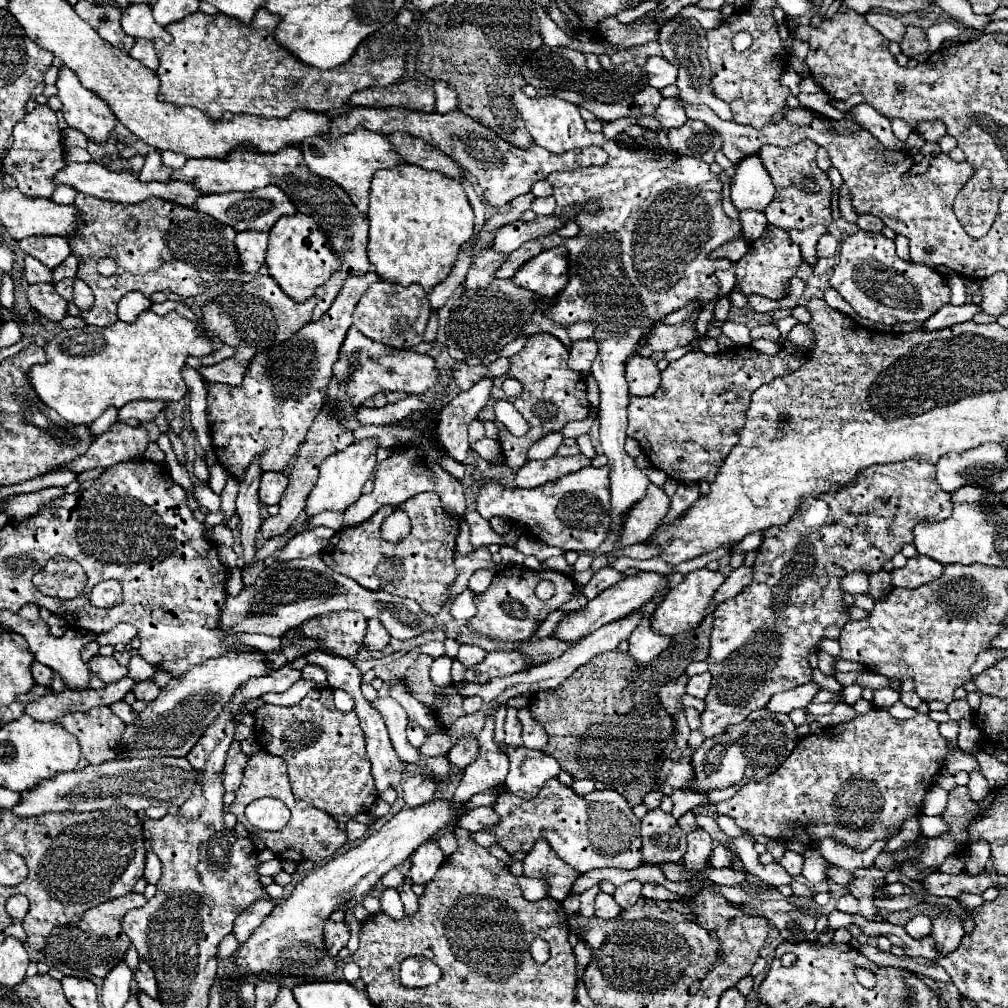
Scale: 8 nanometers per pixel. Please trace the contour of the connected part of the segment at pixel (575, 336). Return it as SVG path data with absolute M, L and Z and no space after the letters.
M575 322L567 328L569 336L571 336L571 342L575 340L583 340L583 338L591 338L593 332L595 332L595 324L591 322Z

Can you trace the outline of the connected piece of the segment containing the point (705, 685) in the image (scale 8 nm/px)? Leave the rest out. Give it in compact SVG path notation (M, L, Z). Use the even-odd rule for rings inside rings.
M709 672L691 676L689 684L687 684L687 694L703 700L707 696L707 692L709 692L709 686L711 686L711 674Z

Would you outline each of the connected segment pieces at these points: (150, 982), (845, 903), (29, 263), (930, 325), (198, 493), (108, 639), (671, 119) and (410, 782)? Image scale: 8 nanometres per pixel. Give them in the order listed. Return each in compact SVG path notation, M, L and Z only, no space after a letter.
M141 962L139 970L135 972L135 980L139 984L139 988L149 994L151 998L157 998L157 982L155 982L155 974L153 974L153 968L147 964L147 962Z
M845 894L837 900L837 910L841 912L849 912L849 914L857 914L859 912L859 904L857 904L857 898L851 896L851 894Z
M25 256L25 270L23 270L23 278L29 284L41 284L41 282L53 282L53 272L51 268L47 268L45 264L41 264L39 260Z
M967 302L961 306L947 304L939 312L935 312L935 316L931 316L931 320L925 322L925 330L941 330L941 328L947 328L947 326L953 326L959 322L973 320L973 316L977 312L981 312L981 306L973 304L973 302Z
M195 486L193 497L199 502L199 506L210 512L219 511L221 508L220 496L211 489L206 489L206 486Z
M117 624L113 626L107 634L97 636L97 644L105 646L105 644L129 644L133 638L137 636L137 628L129 626L129 624Z
M663 98L663 102L659 104L659 108L655 110L653 114L661 126L665 130L671 130L671 128L679 128L687 122L687 114L685 114L685 108L679 104L677 98Z
M417 774L417 776L411 776L403 782L403 800L409 808L411 806L417 808L417 806L431 802L435 796L435 790L437 790L437 784L433 778Z

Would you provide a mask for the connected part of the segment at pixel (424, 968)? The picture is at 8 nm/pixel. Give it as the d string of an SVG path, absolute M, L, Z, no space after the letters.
M423 956L407 958L401 964L401 982L407 986L429 986L441 978L441 972L431 960Z

